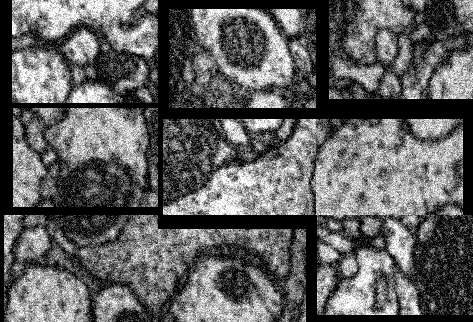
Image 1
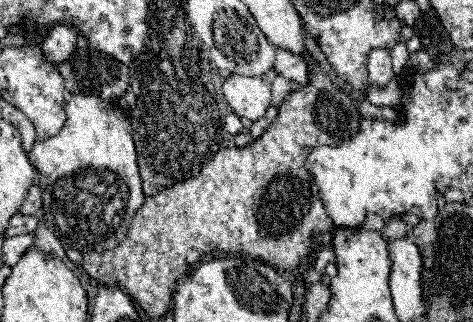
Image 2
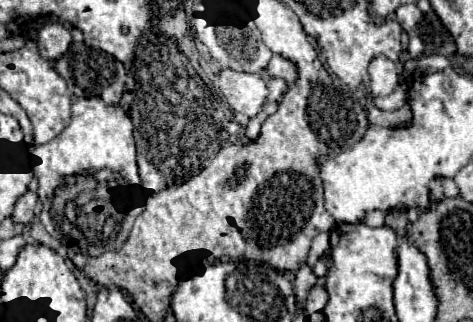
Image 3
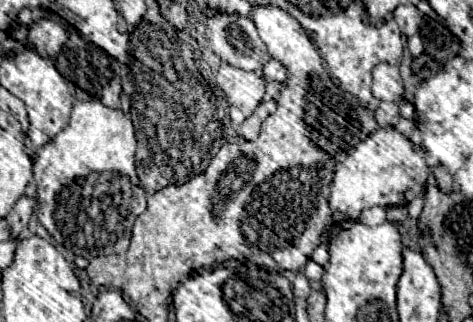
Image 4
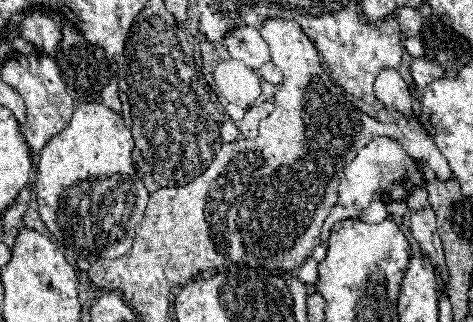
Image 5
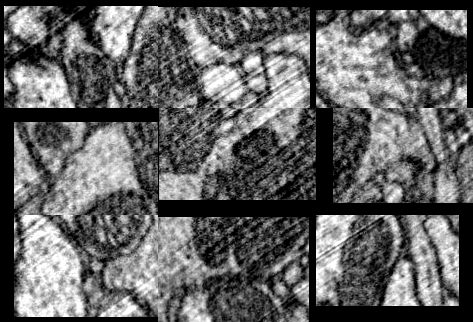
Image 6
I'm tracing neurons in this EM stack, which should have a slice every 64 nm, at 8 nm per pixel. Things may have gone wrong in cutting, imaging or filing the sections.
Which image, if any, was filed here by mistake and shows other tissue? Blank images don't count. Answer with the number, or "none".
none

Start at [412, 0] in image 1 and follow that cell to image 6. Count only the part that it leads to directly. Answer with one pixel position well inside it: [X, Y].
[407, 36]

